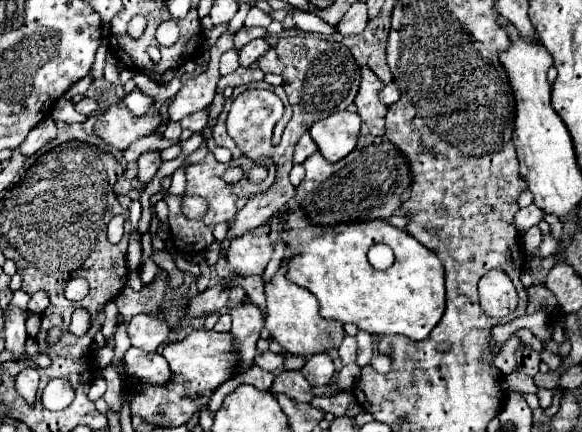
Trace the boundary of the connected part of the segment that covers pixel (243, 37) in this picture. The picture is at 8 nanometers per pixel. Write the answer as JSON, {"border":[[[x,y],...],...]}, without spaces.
{"border":[[[243,26],[237,34],[235,34],[235,50],[241,50],[247,42],[255,40],[255,38],[265,38],[267,30],[265,28],[247,28]]]}

